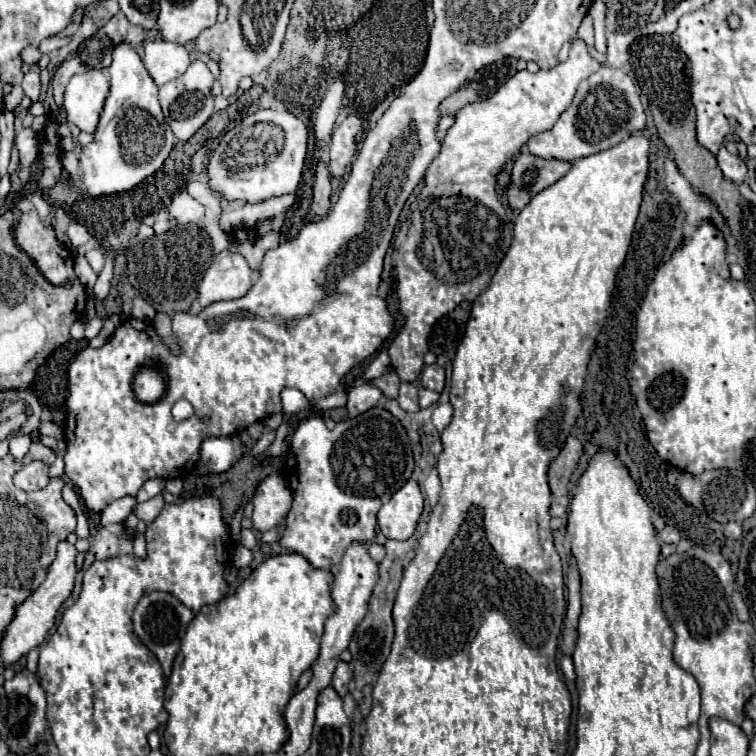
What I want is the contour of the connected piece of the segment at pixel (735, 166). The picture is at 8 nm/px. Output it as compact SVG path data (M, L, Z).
M726 147L720 149L720 153L718 153L716 159L718 159L718 165L720 165L720 169L722 169L722 173L724 173L724 177L728 181L732 181L736 185L740 185L740 183L746 181L746 165L744 165L744 161L738 159L738 157L734 157L732 153L728 153Z

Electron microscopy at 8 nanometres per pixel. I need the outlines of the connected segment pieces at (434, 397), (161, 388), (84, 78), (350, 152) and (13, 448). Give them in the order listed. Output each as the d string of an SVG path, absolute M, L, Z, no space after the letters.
M420 387L420 389L418 389L418 397L420 397L420 407L422 407L422 409L426 409L426 407L430 407L430 405L434 405L434 403L438 401L440 393Z
M142 365L136 371L132 389L142 403L156 403L166 391L166 379L158 365Z
M92 69L74 75L64 93L66 119L74 123L80 131L94 133L106 97L108 97L108 75L104 71Z
M350 113L342 119L342 123L334 129L330 141L330 175L344 177L348 167L356 155L356 133L362 129L362 117L358 113Z
M22 433L12 435L12 437L10 437L10 457L12 457L14 461L20 461L20 459L28 453L30 445L32 445L32 439L30 439L28 435L22 435Z

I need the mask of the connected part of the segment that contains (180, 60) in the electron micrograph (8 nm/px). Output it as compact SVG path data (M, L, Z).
M158 37L152 43L146 43L142 63L150 73L150 77L154 79L154 83L160 87L180 77L188 69L190 55L182 45L176 45Z

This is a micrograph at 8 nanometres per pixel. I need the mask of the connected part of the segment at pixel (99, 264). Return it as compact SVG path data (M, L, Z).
M90 249L90 251L86 253L86 259L88 259L90 267L92 267L96 273L102 271L102 267L104 267L104 253L102 253L100 249Z

